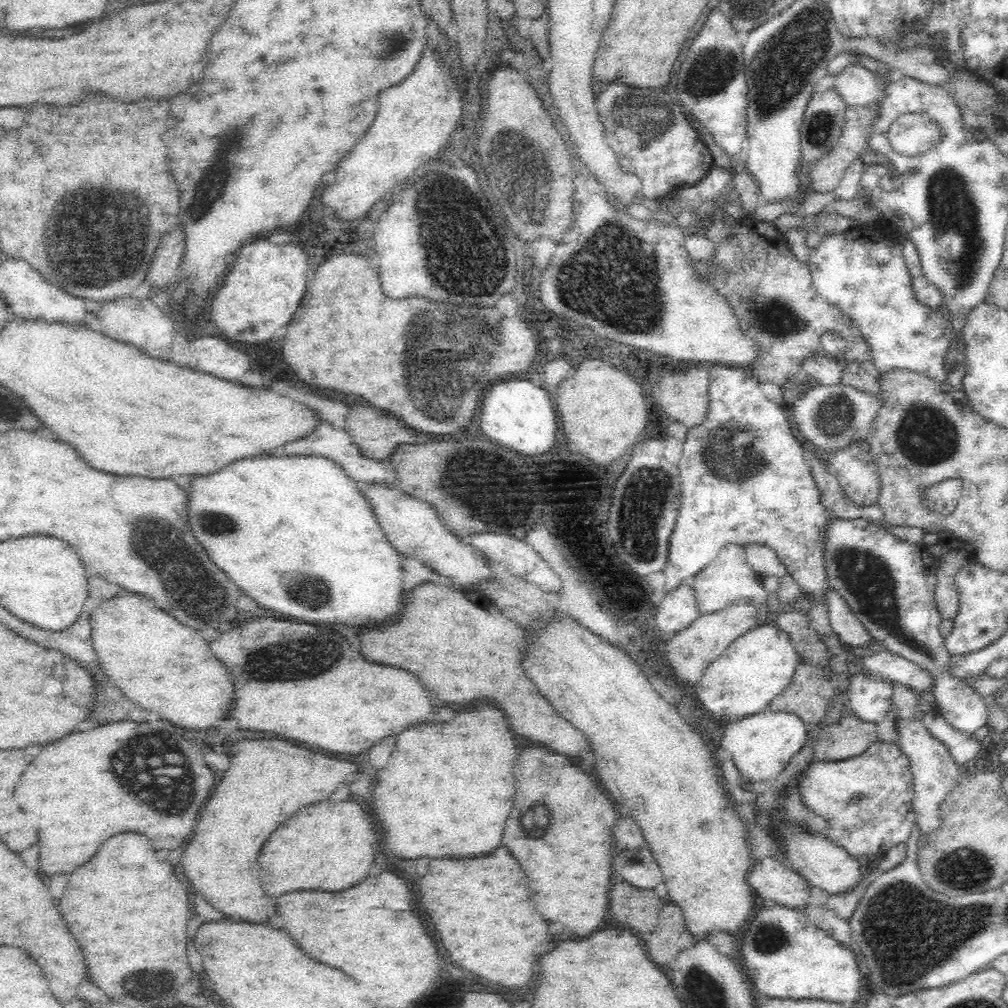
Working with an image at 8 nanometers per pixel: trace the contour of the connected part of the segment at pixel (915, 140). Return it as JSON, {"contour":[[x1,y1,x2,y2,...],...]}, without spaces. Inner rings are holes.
{"contour":[[926,113,902,114,891,124,888,138,898,153,918,155,938,140,938,125]]}

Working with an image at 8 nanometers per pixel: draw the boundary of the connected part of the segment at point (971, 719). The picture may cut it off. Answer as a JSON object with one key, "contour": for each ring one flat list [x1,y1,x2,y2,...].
{"contour":[[942,673,935,682,933,695,942,716,962,733,973,734,984,725,986,699,979,697,972,689,964,687,960,679]]}

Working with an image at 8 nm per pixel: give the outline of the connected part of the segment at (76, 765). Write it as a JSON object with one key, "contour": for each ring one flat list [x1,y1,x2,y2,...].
{"contour":[[118,720,100,724,86,732,66,734,60,740,44,746,40,754,22,772,22,786,16,788,42,794,14,796,12,802,16,808,20,808,20,816,28,822,28,828,36,832,32,846,38,846,40,868,46,876,68,874,76,870,88,860,88,856,98,850,98,846,108,836,114,836,118,832,140,832,148,836,150,842,158,844,158,848,176,848,190,836,198,818,198,810,210,796,214,774,210,768,206,768,200,750,192,742,176,734,152,730,144,724,150,726,150,722,138,724]]}

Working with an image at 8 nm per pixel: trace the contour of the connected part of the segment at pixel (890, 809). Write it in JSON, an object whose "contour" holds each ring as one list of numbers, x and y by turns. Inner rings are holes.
{"contour":[[877,741,863,754,838,761,811,761,796,776,796,789,801,802,810,811,827,819,829,827,823,832,841,844,858,859,886,852,892,844,906,840,910,826,915,820,913,811,914,782,911,778,909,760,902,756,895,744]]}

